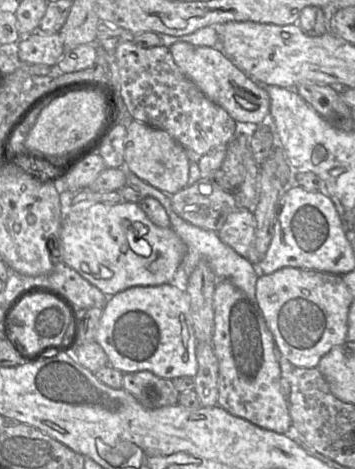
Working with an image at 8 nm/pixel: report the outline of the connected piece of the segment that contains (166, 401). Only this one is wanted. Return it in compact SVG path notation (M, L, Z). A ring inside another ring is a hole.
M150 371L124 374L123 389L148 409L175 405L180 395L173 380L158 377Z

